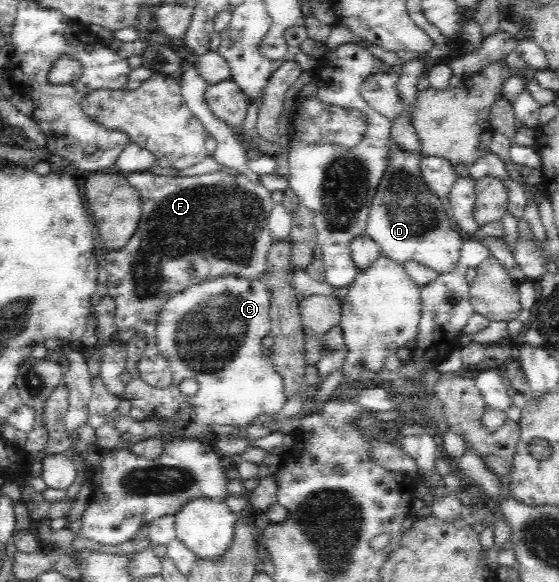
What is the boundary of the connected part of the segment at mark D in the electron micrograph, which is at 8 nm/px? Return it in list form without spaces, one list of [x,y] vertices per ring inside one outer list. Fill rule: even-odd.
[[[390,135],[388,147],[390,152],[387,155],[387,167],[383,171],[383,177],[381,177],[371,207],[369,207],[364,233],[378,243],[380,253],[397,263],[410,259],[433,269],[438,275],[452,273],[458,266],[465,239],[449,224],[445,209],[446,202],[433,194],[428,184],[423,181],[420,172],[420,161],[424,158],[421,145],[417,150],[403,150]]]

